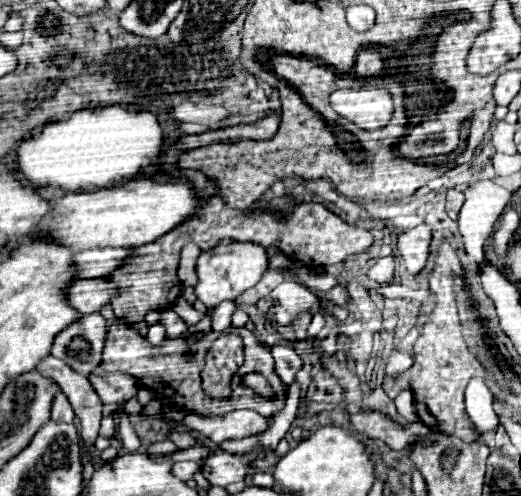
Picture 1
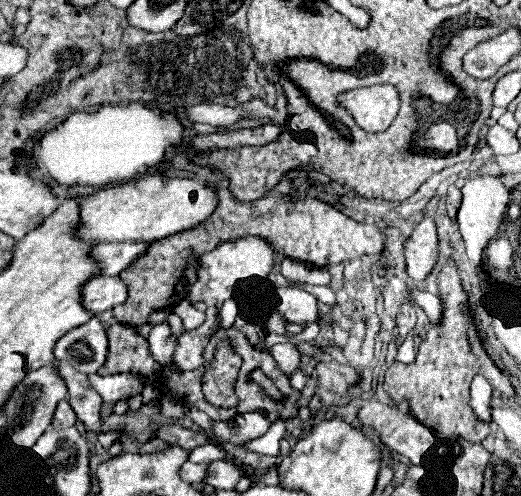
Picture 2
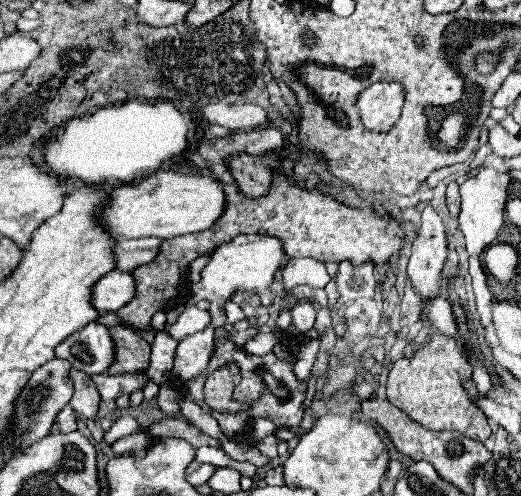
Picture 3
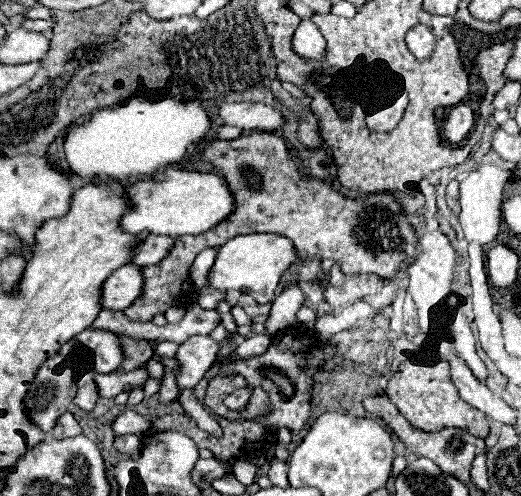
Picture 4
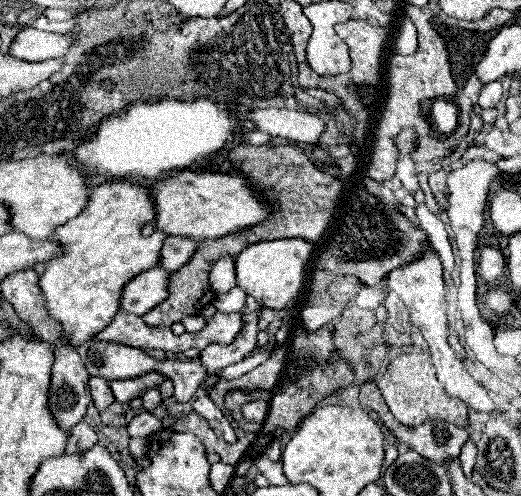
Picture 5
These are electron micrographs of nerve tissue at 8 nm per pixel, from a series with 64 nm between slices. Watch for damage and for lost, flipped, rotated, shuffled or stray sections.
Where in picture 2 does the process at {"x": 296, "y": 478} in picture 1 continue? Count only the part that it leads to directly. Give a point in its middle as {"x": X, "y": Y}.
{"x": 337, "y": 464}

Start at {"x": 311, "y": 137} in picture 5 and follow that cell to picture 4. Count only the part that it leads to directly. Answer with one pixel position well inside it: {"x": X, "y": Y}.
{"x": 251, "y": 118}

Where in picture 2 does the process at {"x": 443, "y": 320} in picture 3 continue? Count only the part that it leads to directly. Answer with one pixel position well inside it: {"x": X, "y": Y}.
{"x": 430, "y": 303}

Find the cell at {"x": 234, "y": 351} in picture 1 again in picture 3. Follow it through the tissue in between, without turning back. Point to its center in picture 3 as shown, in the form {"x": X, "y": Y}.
{"x": 219, "y": 387}

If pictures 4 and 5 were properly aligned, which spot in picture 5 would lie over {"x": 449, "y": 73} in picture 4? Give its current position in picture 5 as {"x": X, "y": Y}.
{"x": 427, "y": 65}

